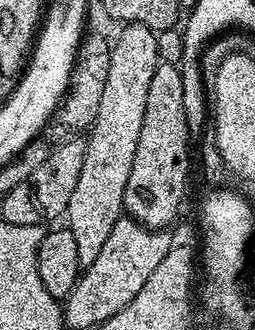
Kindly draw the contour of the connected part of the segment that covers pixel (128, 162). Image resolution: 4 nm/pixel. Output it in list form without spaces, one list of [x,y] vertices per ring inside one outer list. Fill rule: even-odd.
[[[124,24],[120,37],[111,45],[110,74],[106,74],[106,90],[102,90],[102,102],[98,102],[98,114],[86,136],[86,158],[82,158],[82,174],[74,194],[70,194],[70,206],[66,213],[66,226],[74,234],[81,265],[87,266],[98,258],[98,250],[110,238],[116,223],[124,212],[126,182],[130,182],[130,166],[134,166],[134,150],[138,150],[138,134],[142,134],[142,118],[146,114],[146,94],[150,94],[150,78],[154,78],[156,65],[161,63],[156,45],[157,33],[141,24]]]

